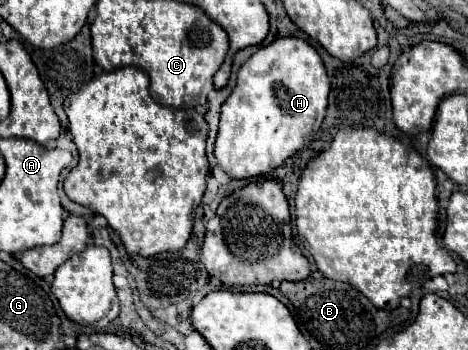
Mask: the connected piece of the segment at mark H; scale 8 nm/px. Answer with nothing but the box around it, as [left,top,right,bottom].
[216,37,330,179]

